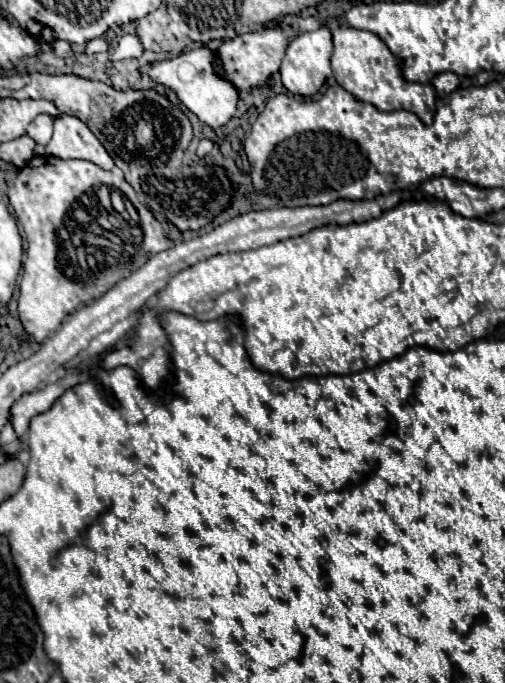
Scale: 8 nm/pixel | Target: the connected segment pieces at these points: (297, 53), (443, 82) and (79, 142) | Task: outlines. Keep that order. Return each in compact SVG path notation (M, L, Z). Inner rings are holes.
M320 26L318 30L312 32L304 32L300 36L296 36L288 48L286 54L282 58L282 66L280 66L280 74L282 74L282 84L300 96L312 96L320 90L320 86L326 82L326 78L332 74L330 70L330 54L332 54L332 36L330 30L326 26Z
M444 72L444 74L438 74L438 76L432 80L432 86L436 88L438 98L444 98L444 96L452 94L452 92L460 86L460 78L458 78L454 72Z
M56 116L54 134L46 144L46 154L56 158L82 158L98 164L104 170L112 170L114 162L108 156L100 140L90 132L90 128L74 116Z

